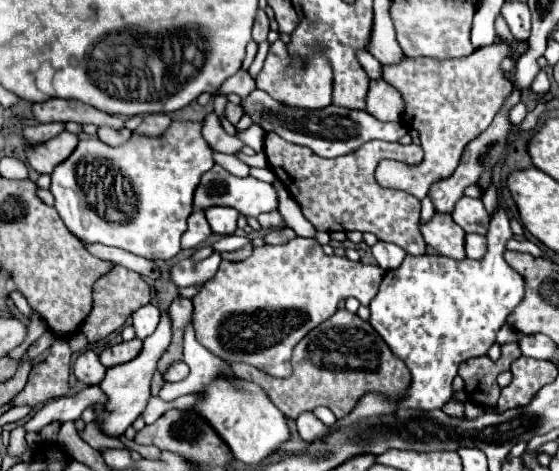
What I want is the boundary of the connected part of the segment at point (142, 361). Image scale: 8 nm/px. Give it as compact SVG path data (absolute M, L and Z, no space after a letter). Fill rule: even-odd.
M165 310L161 314L157 330L149 338L143 340L143 350L137 354L137 358L133 358L133 362L125 362L121 366L113 366L107 370L107 376L99 384L103 388L103 392L109 396L109 402L105 404L105 416L101 418L101 430L105 434L121 436L143 414L143 410L151 398L151 378L157 370L159 358L169 348L171 336L173 336L171 334L171 318L169 318L169 310Z

